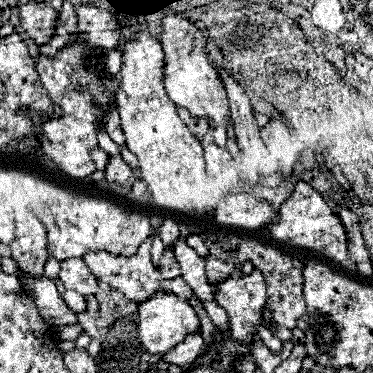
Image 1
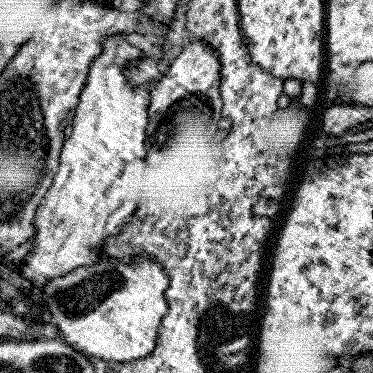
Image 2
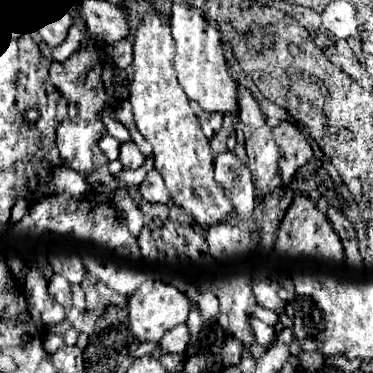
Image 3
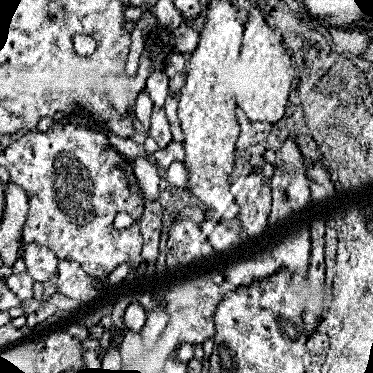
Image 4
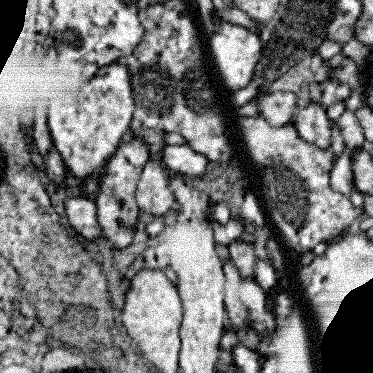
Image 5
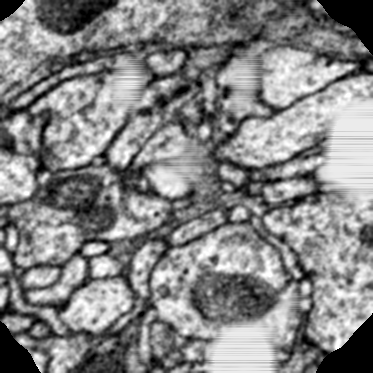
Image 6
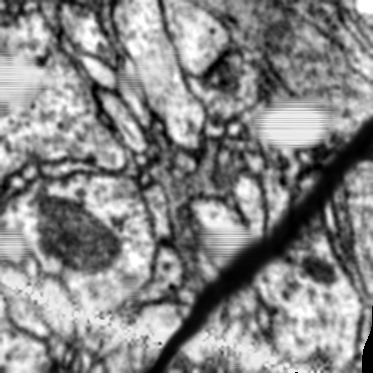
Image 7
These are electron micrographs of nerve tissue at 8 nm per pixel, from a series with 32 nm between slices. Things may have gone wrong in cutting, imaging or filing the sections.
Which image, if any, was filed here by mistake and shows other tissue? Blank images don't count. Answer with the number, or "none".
2

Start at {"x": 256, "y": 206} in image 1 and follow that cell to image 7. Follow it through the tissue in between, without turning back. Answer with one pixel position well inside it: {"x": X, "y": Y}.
{"x": 213, "y": 215}

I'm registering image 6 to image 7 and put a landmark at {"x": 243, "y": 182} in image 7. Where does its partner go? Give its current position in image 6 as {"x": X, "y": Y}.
{"x": 175, "y": 141}

